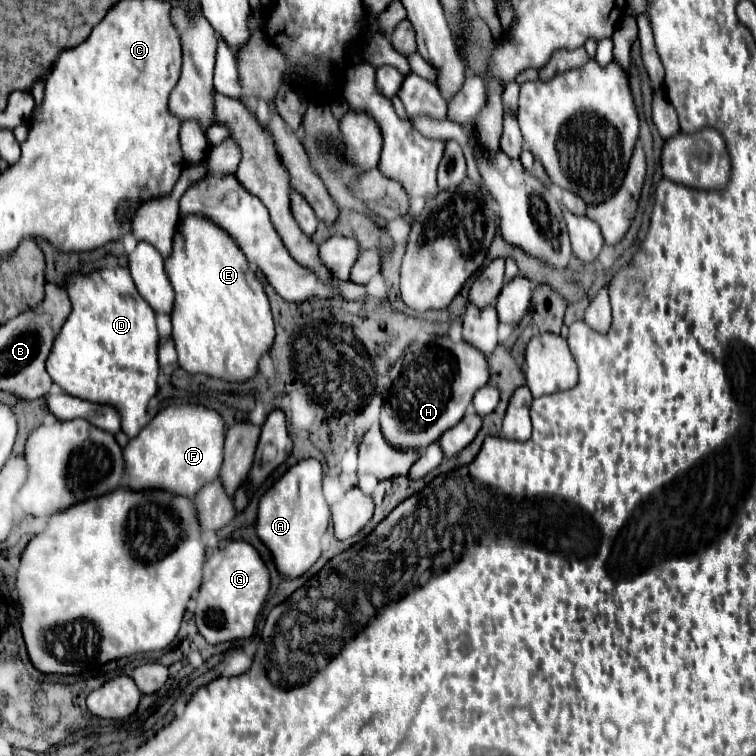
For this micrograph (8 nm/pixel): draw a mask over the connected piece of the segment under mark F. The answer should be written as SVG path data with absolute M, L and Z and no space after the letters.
M170 404L162 408L148 426L140 430L136 438L128 442L124 448L124 460L128 464L128 486L130 488L168 488L172 494L182 494L188 498L194 498L194 494L208 484L208 480L214 480L220 474L222 460L224 460L224 436L226 436L226 424L224 416L208 408L204 404Z

